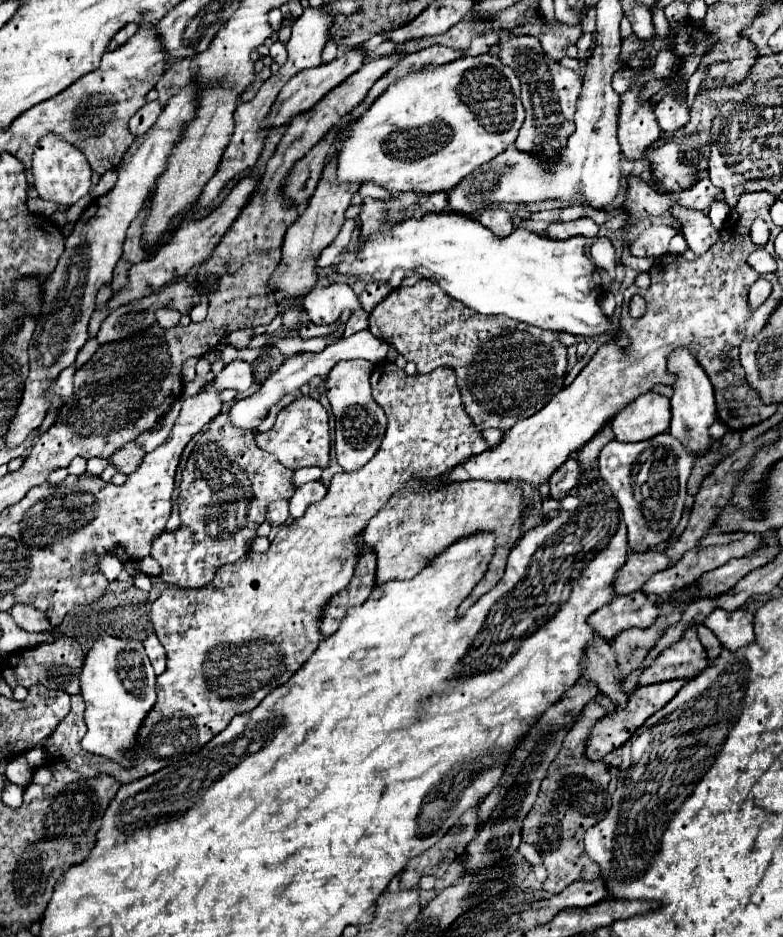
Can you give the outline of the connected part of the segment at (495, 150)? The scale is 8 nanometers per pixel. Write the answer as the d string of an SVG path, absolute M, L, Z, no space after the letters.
M487 53L479 57L461 57L437 69L413 71L395 81L359 121L341 127L337 137L339 183L373 181L389 193L449 191L473 169L513 145L523 121L525 109L519 99L519 79L511 67L499 61L497 55Z

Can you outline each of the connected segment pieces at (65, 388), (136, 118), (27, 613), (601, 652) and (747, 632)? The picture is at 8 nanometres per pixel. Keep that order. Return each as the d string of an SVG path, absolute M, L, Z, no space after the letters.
M71 365L59 375L59 379L53 383L53 387L49 391L49 401L55 401L57 397L67 399L73 393L73 375L75 375L75 371L77 371L77 365Z
M157 101L145 103L145 107L139 109L139 111L131 117L131 121L129 121L129 131L131 131L131 135L139 137L139 135L147 133L149 127L157 121L159 113L161 113L161 105L159 105Z
M15 603L9 611L13 615L13 619L17 621L17 625L21 629L27 629L31 633L41 633L41 631L53 631L51 623L47 621L45 613L31 607L31 605L21 605L21 603Z
M601 637L595 641L595 645L585 653L587 669L583 673L583 679L599 683L601 693L615 705L625 707L627 705L627 693L623 691L623 679L617 669L615 653L611 645L607 645Z
M715 609L705 625L713 631L713 635L721 641L725 649L739 649L741 645L749 645L755 641L753 635L753 615L745 609L727 613L723 609Z

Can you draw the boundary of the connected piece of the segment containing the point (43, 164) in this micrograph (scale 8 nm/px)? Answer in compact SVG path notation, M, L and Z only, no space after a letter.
M49 133L39 139L35 153L33 153L33 177L35 177L35 189L41 199L45 201L55 201L63 205L73 205L77 203L83 195L89 193L91 189L91 167L89 161L85 159L79 149L57 137L55 133Z

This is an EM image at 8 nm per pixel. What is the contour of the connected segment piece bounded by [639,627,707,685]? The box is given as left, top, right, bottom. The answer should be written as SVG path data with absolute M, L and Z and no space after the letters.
M691 627L687 635L665 649L649 669L643 671L639 685L653 685L671 679L693 679L707 667L705 649L697 639L697 629Z

